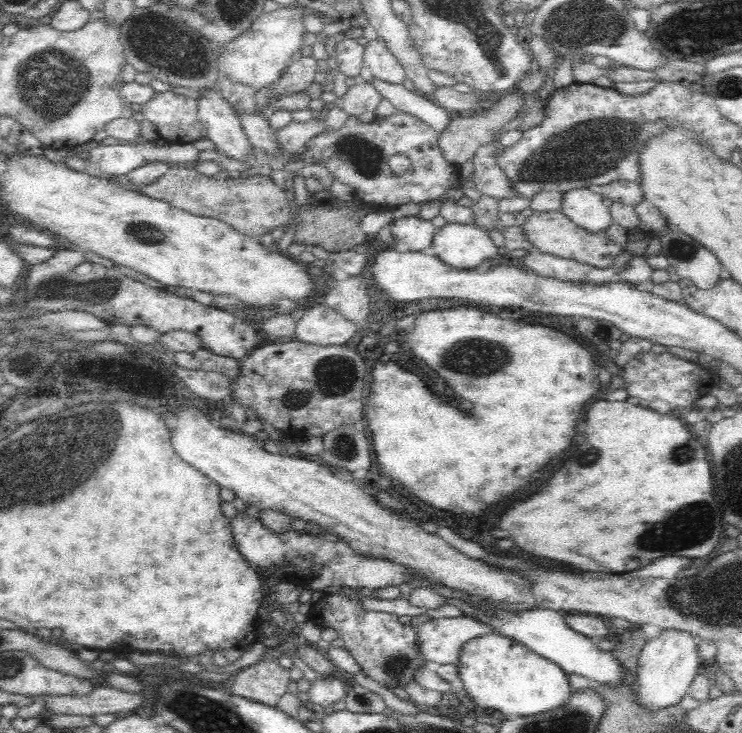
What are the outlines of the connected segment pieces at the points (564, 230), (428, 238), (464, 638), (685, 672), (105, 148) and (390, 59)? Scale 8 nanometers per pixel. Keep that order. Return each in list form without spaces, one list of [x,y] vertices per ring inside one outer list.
[[[561,211],[532,213],[526,222],[520,224],[520,227],[529,243],[529,249],[533,252],[558,258],[570,258],[598,268],[610,266],[623,251],[620,246],[609,240],[606,234],[591,234],[584,232],[582,228],[578,229],[578,226],[574,225]]]
[[[407,216],[395,219],[392,222],[391,232],[394,236],[394,248],[399,252],[418,251],[429,248],[432,245],[436,228],[431,220],[425,220],[420,216]]]
[[[462,614],[453,618],[431,618],[418,628],[419,646],[424,658],[437,666],[458,666],[464,646],[481,636],[491,634],[489,625]]]
[[[662,631],[659,637],[645,644],[638,656],[636,682],[639,686],[636,703],[649,712],[679,705],[682,698],[689,696],[688,690],[700,666],[695,640],[690,633]]]
[[[139,140],[138,143],[96,145],[89,150],[89,160],[105,174],[126,178],[140,166],[154,162],[164,162],[171,166],[199,162],[198,152],[192,143],[150,143]]]
[[[378,40],[368,41],[363,46],[363,60],[357,75],[359,82],[384,82],[402,84],[405,70],[402,63],[387,49],[385,43]]]

